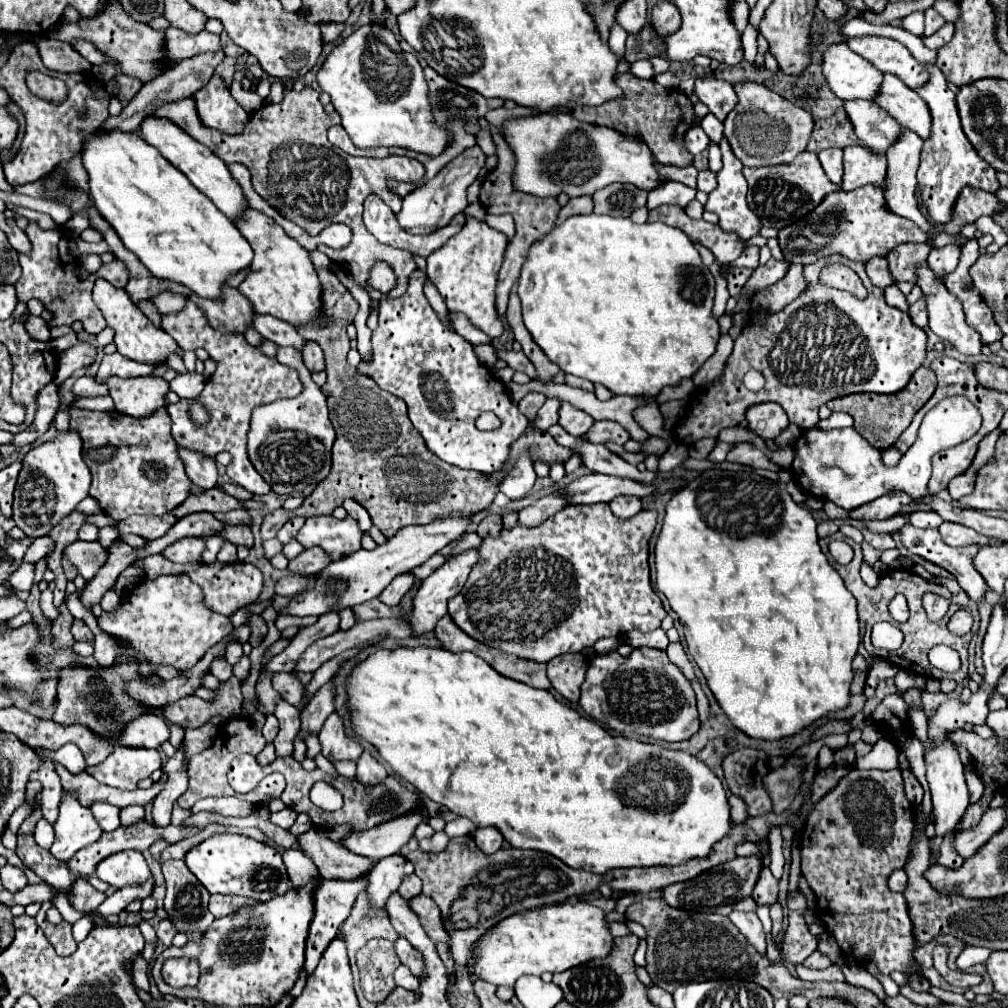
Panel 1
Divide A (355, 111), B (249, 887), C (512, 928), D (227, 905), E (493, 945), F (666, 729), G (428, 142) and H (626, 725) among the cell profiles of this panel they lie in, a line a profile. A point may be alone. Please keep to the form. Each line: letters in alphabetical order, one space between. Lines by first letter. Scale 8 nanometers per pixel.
A G
B
C E
D
F H

